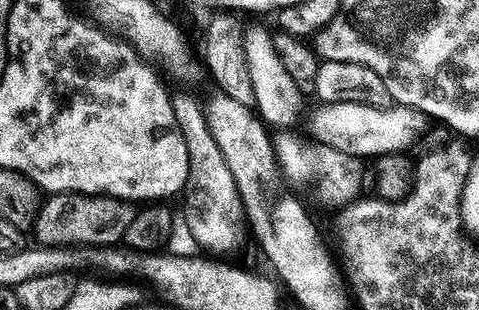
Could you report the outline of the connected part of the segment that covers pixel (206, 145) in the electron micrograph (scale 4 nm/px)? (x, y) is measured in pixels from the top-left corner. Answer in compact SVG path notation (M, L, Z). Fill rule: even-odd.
M175 94L173 100L176 125L184 137L184 145L188 145L188 181L180 195L186 227L191 237L203 247L203 252L214 257L230 257L233 251L245 245L246 235L248 239L246 214L236 181L232 181L224 153L220 153L220 145L216 145L208 129L203 104L190 95Z

